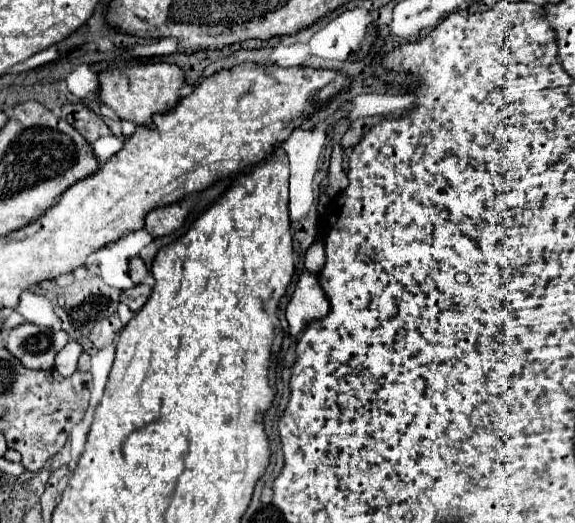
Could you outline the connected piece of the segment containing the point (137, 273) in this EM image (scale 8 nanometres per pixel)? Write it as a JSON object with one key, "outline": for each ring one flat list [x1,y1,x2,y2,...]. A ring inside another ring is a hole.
{"outline":[[140,257,130,259,130,277,132,277,132,281,134,283,142,283,146,275,148,275,148,269,146,269,144,261]]}

